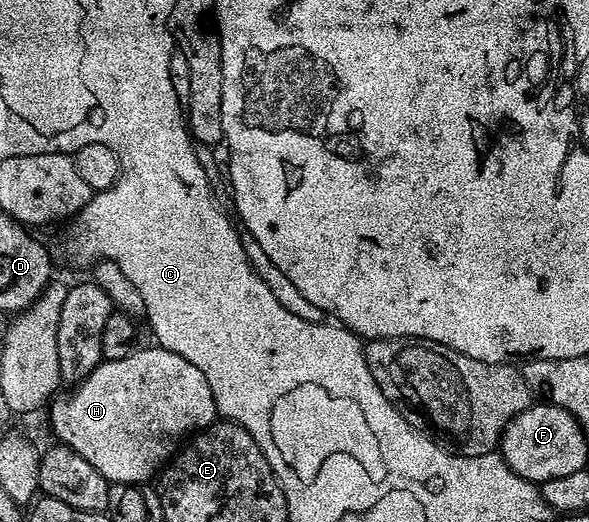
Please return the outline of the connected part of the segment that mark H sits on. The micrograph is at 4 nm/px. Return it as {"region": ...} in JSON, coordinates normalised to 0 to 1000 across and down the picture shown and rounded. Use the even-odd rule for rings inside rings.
{"region":[[[258,661],[255,669],[233,667],[224,676],[200,690],[175,690],[163,705],[146,720],[144,728],[134,732],[132,745],[122,757],[112,761],[109,753],[100,755],[85,774],[85,810],[104,851],[117,854],[119,860],[129,864],[131,870],[143,874],[156,895],[163,895],[170,902],[175,916],[188,927],[243,927],[253,923],[275,897],[277,891],[301,866],[307,854],[306,845],[311,845],[324,830],[338,828],[350,822],[351,816],[362,812],[368,801],[368,784],[365,780],[365,764],[360,759],[360,749],[355,743],[351,726],[341,716],[331,701],[312,688],[311,682],[299,680],[297,674],[289,674],[277,669],[270,661]]]}

